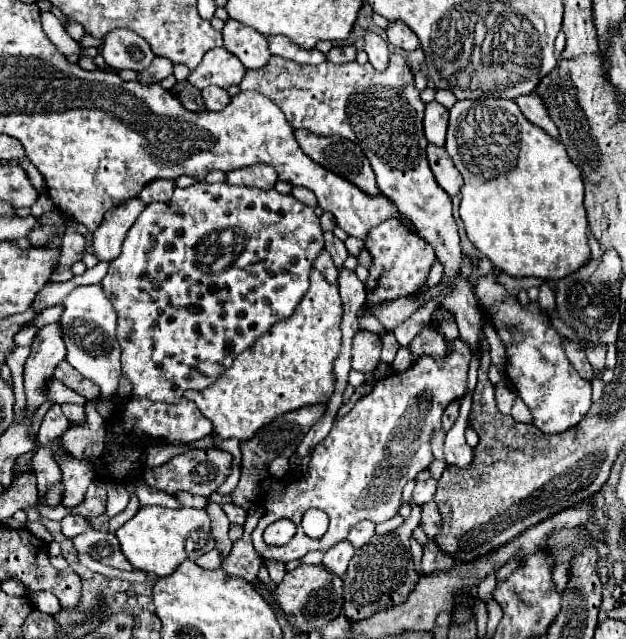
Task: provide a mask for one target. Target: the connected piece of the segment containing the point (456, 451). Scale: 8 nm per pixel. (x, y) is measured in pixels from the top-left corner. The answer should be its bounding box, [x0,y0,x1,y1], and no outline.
[444,395,474,467]

